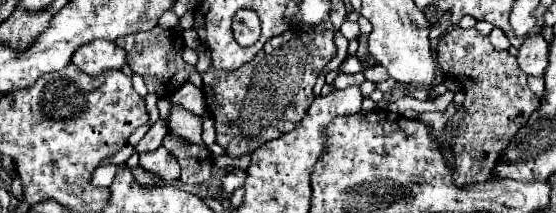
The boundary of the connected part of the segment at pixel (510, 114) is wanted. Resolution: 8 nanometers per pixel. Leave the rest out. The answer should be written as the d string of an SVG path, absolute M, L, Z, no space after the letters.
M451 28L449 32L445 32L439 38L437 44L437 62L441 64L441 72L445 76L455 76L465 92L465 110L467 116L463 118L459 132L457 132L457 140L455 140L455 184L457 186L467 186L467 184L475 184L475 182L487 182L493 180L493 170L501 158L501 154L509 148L511 138L515 138L517 130L521 130L521 126L525 126L525 122L529 120L529 116L533 114L533 110L537 110L539 106L539 98L529 90L527 86L527 76L521 72L517 60L505 50L499 52L489 44L487 36L479 36L475 28Z

